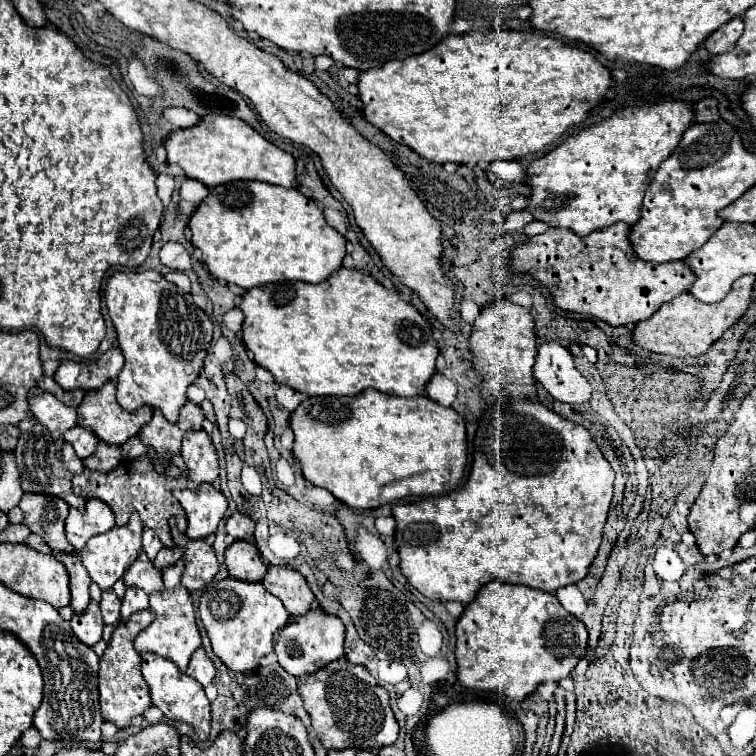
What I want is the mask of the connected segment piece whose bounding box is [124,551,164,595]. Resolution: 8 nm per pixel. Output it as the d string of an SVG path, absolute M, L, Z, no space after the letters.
M142 551L140 557L130 565L130 569L124 575L124 583L126 587L136 587L142 589L144 593L154 593L154 591L162 591L164 583L162 583L162 575L160 571L148 561L146 553Z

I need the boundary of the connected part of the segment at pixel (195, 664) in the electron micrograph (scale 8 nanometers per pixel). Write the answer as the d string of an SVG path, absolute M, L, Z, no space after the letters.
M200 647L200 649L194 653L194 657L192 657L186 673L188 673L192 679L198 679L198 683L200 683L202 687L206 687L206 685L212 683L212 679L214 679L214 675L216 675L216 667L214 667L214 663L208 659L208 655L204 653L204 649Z

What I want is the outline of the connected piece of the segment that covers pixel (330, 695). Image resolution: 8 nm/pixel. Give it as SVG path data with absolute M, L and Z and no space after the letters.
M346 659L332 661L320 671L306 675L298 683L298 693L310 713L312 727L318 733L324 749L382 749L398 739L398 723L390 709L388 691L362 665L352 665Z

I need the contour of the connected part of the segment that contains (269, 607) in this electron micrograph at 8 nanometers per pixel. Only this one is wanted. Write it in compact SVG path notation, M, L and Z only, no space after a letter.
M232 577L206 585L198 611L200 621L210 637L214 655L234 673L254 671L260 659L272 653L272 637L288 623L290 617L282 601L268 593L262 583L246 583Z

